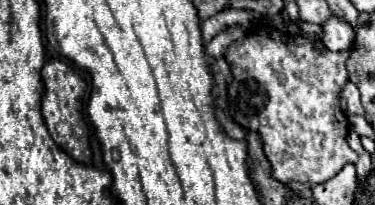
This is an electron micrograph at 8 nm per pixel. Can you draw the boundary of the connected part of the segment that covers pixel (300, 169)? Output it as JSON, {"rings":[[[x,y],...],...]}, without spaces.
{"rings":[[[256,27],[242,41],[234,41],[224,59],[232,71],[232,83],[228,85],[228,111],[230,117],[244,129],[258,131],[262,137],[262,149],[272,165],[272,177],[286,181],[300,181],[308,185],[324,183],[332,179],[344,163],[358,161],[358,155],[348,147],[348,119],[340,109],[340,89],[348,81],[346,73],[348,51],[320,51],[314,47],[314,39],[296,35],[292,41],[278,29]]]}

